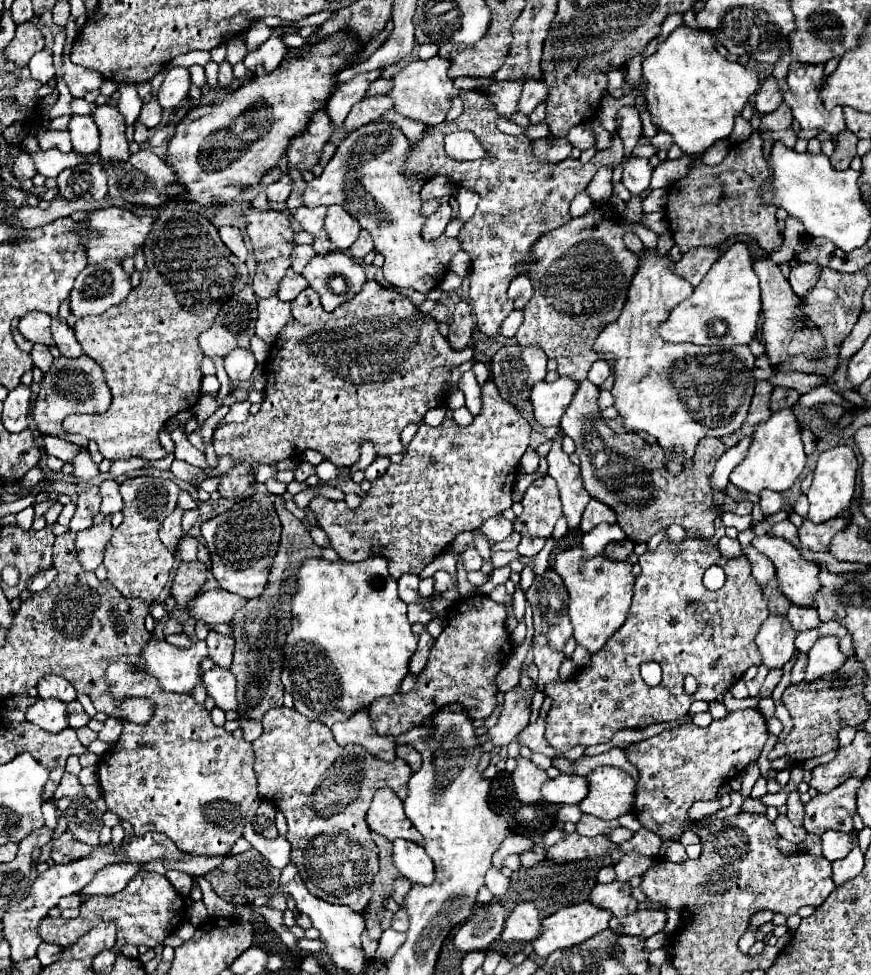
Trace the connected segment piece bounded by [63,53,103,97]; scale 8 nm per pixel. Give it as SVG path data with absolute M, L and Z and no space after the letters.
M63 55L63 83L69 87L73 97L85 97L89 91L101 87L103 77L87 67L79 67L71 63L71 55Z

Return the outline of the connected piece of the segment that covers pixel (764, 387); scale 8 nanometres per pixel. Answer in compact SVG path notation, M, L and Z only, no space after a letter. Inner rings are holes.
M757 381L755 393L753 393L753 401L751 401L751 407L749 407L749 413L747 413L747 419L745 419L743 427L737 433L727 435L727 437L721 439L727 447L739 443L743 437L751 437L755 427L769 419L769 415L771 415L771 411L769 411L769 395L771 395L771 391L773 391L771 383Z

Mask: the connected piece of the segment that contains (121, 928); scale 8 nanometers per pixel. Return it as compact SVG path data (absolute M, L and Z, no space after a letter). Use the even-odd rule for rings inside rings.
M141 871L137 873L123 891L115 895L95 895L87 897L81 903L81 915L77 919L65 921L61 917L45 917L39 921L39 935L45 943L55 943L61 947L67 947L75 943L81 935L85 935L93 925L101 921L115 921L117 923L117 947L123 945L145 945L153 949L157 943L163 943L167 935L171 935L173 929L177 929L185 921L185 903L179 897L179 893L171 887L165 875Z

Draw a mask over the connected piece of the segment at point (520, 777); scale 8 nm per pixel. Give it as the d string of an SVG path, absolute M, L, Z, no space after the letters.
M523 755L515 757L517 767L513 771L513 783L515 783L515 791L521 803L537 803L541 801L541 783L547 781L545 771L541 771L539 767L535 767L529 759L525 759Z

